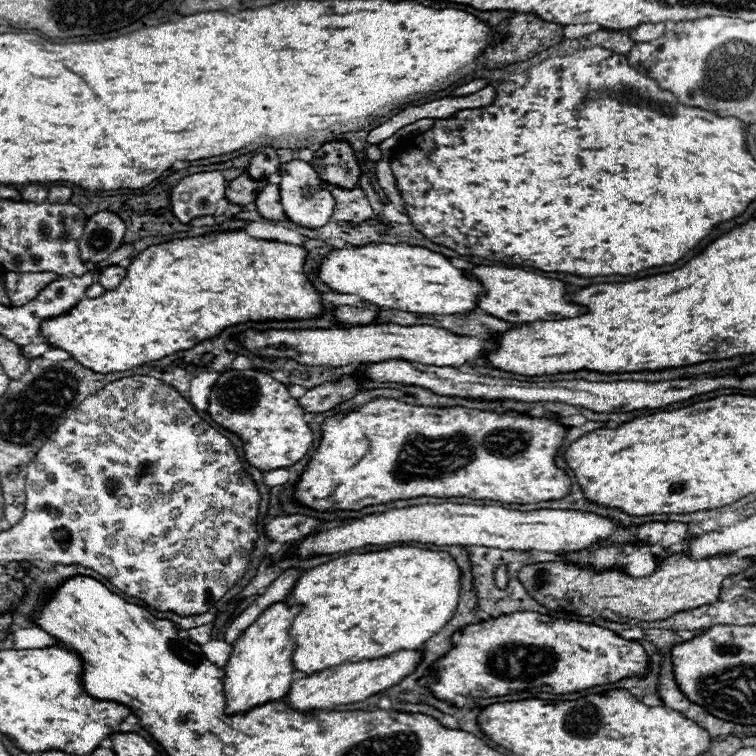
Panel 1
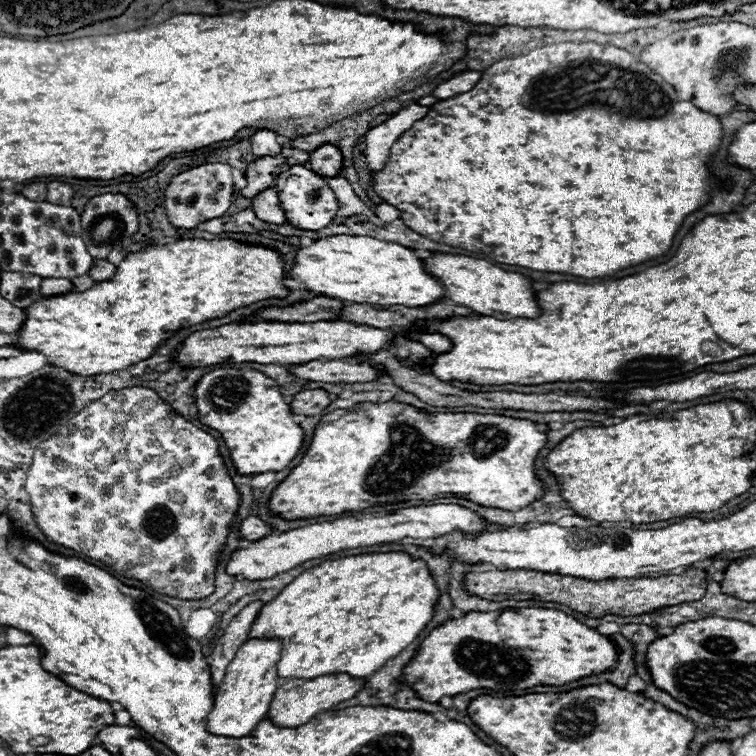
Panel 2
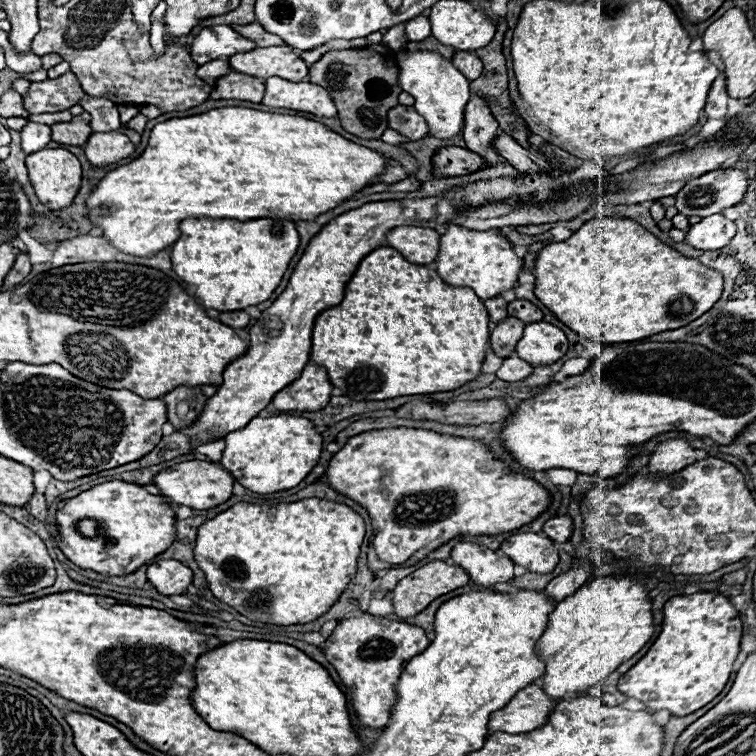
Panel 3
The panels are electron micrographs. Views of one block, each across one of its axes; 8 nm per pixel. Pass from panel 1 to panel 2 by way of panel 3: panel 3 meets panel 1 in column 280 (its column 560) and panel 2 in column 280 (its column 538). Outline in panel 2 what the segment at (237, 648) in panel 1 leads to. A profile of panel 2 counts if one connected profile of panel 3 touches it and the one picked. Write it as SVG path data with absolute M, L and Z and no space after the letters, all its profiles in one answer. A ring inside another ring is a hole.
M248 638L236 652L232 664L228 664L224 680L216 688L214 710L206 718L206 730L216 736L242 738L250 734L260 720L266 718L274 692L278 690L276 664L280 660L282 642L272 638Z

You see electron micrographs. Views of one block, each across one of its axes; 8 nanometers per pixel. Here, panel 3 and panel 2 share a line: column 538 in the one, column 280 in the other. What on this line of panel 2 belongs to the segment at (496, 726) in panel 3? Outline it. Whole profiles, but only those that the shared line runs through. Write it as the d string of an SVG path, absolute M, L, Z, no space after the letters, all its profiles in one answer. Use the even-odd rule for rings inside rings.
M328 674L328 676L318 676L312 680L304 680L304 678L290 678L286 680L274 694L274 700L268 708L268 718L276 724L276 726L284 726L284 728L292 728L292 726L302 726L304 722L310 722L312 716L330 710L332 706L346 702L350 698L354 698L362 688L364 688L366 678L352 678L348 674Z

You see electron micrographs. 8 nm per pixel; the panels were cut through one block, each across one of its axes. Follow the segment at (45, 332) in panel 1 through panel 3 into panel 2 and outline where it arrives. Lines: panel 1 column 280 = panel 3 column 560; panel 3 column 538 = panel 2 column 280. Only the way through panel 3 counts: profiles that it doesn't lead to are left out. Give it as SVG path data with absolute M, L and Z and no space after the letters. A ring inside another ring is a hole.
M226 238L226 240L176 240L176 242L164 244L164 246L150 246L150 248L144 248L142 252L128 254L126 260L116 266L116 276L108 282L98 282L86 292L68 292L68 294L54 296L54 298L42 298L42 300L34 302L32 306L28 306L26 308L28 318L18 332L18 336L20 336L18 346L28 350L28 352L42 352L52 366L60 366L60 368L64 368L68 372L74 372L74 374L80 374L80 376L118 372L118 370L124 370L132 364L138 364L140 360L150 358L152 352L166 340L168 332L178 332L180 328L188 328L188 326L194 326L194 324L202 324L206 320L222 318L222 316L230 314L232 310L238 310L242 306L250 306L250 304L260 302L260 300L268 300L268 298L280 298L282 300L282 298L286 298L290 294L290 290L284 286L284 276L286 276L286 270L284 270L282 254L276 248L266 248L266 246L260 246L260 244L246 244L246 242L236 242L236 240Z

